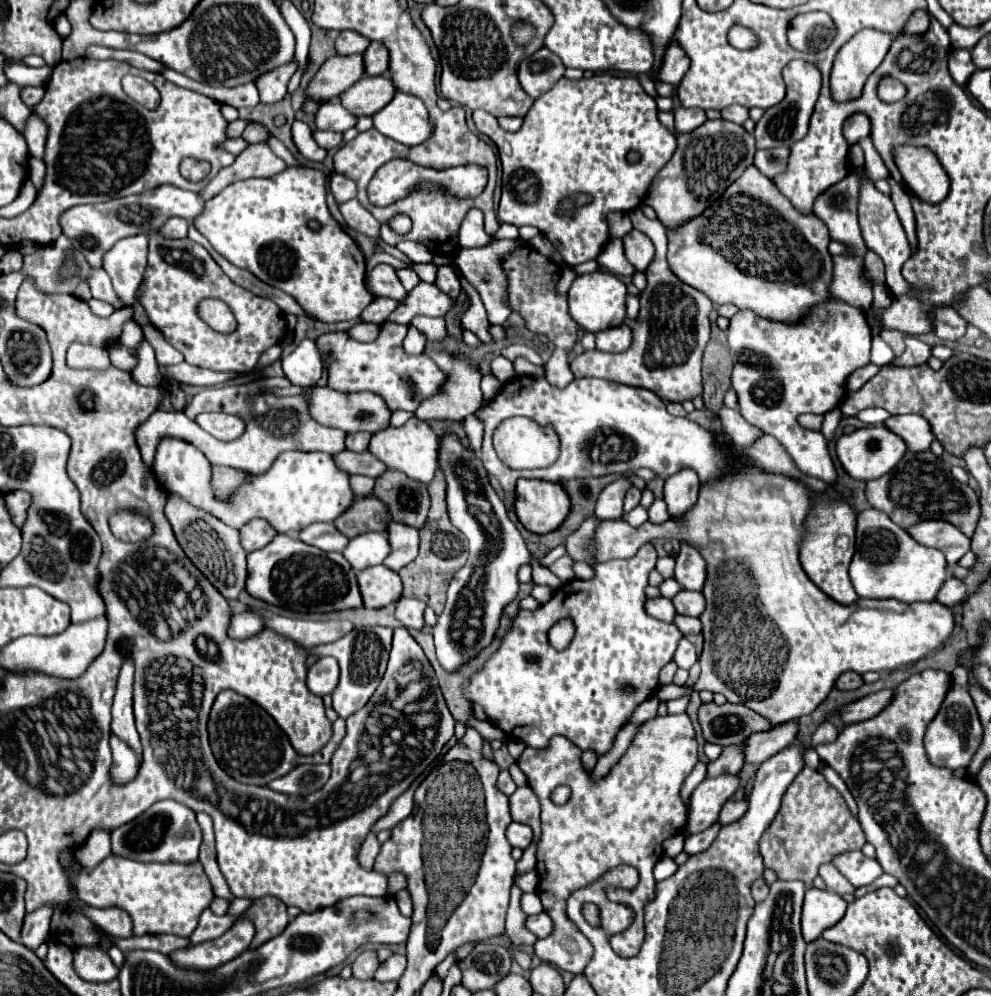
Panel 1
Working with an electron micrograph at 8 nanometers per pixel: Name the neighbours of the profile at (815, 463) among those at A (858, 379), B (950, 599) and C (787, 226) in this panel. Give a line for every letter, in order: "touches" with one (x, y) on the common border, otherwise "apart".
A: touches (851, 373)
B: apart
C: touches (783, 322)

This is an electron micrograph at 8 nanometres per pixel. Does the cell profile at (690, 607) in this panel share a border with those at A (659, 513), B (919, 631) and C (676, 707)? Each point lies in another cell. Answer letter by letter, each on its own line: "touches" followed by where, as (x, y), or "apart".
A: apart
B: touches (704, 604)
C: apart

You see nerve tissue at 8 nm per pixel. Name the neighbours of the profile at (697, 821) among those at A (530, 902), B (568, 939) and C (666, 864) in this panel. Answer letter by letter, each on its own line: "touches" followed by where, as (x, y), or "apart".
A: apart
B: touches (685, 817)
C: apart

